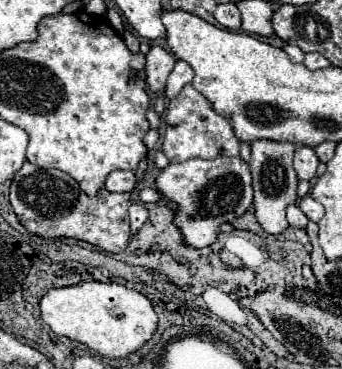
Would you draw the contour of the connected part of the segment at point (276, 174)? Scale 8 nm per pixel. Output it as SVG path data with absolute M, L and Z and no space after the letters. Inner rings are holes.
M255 140L251 144L251 174L253 174L253 190L255 190L255 216L265 232L281 234L287 230L285 208L297 202L297 184L299 178L293 168L295 146L291 142L275 142L275 140Z

